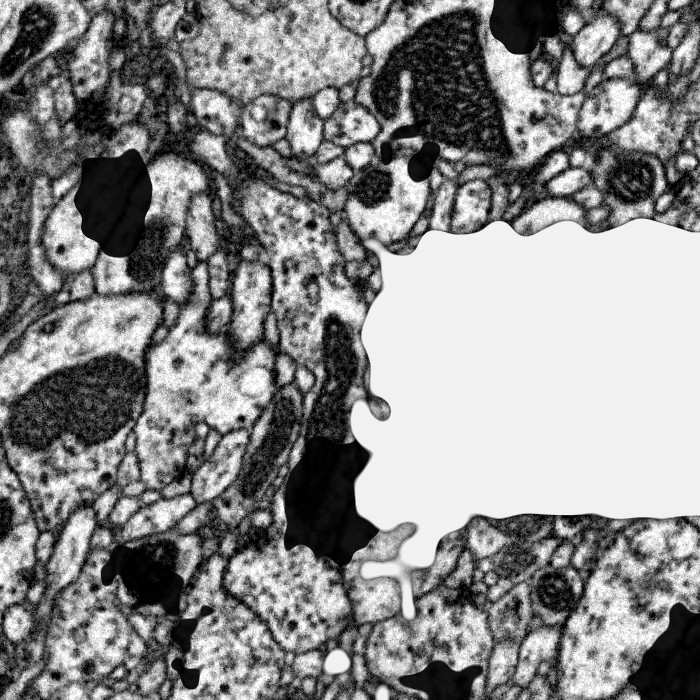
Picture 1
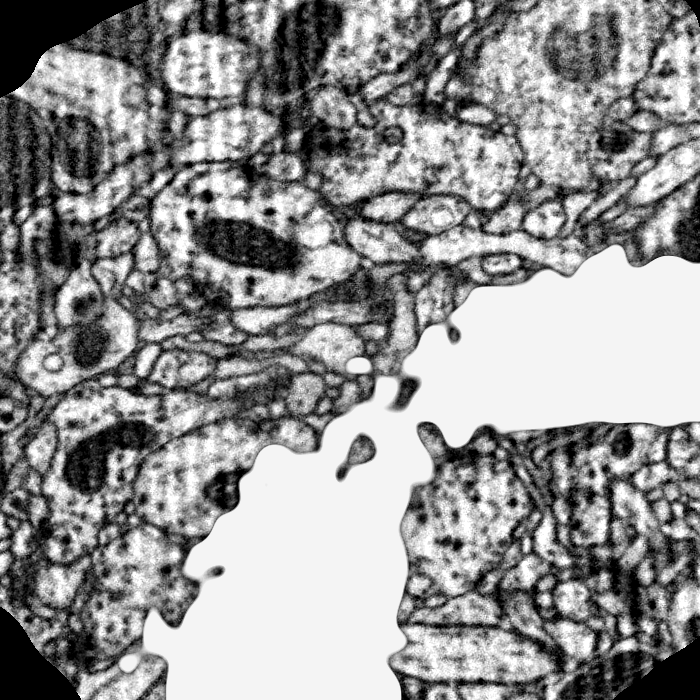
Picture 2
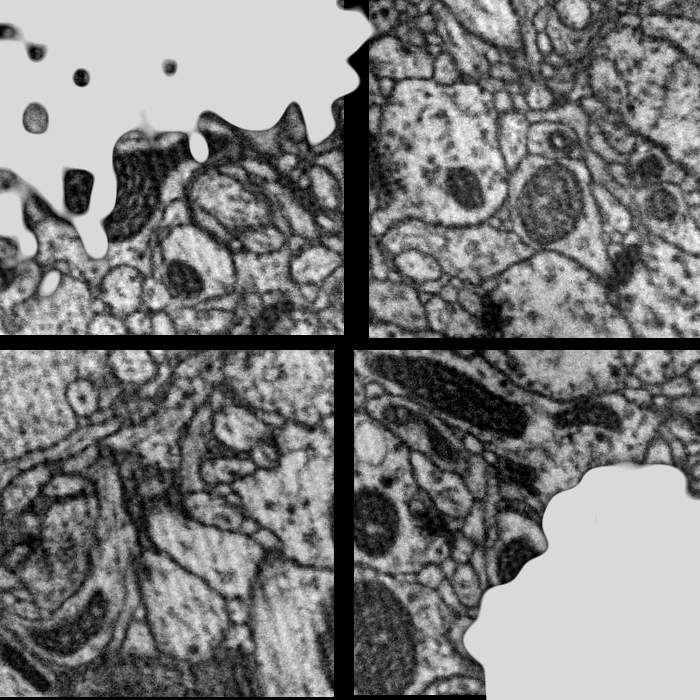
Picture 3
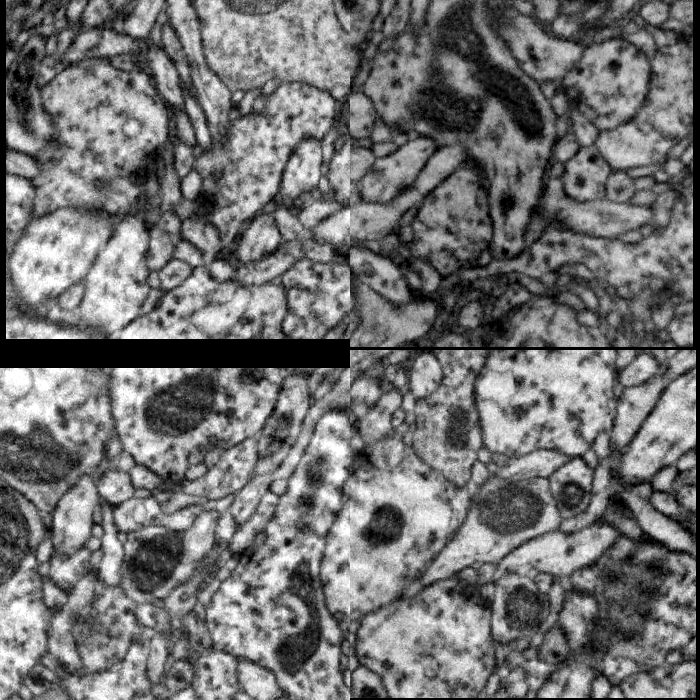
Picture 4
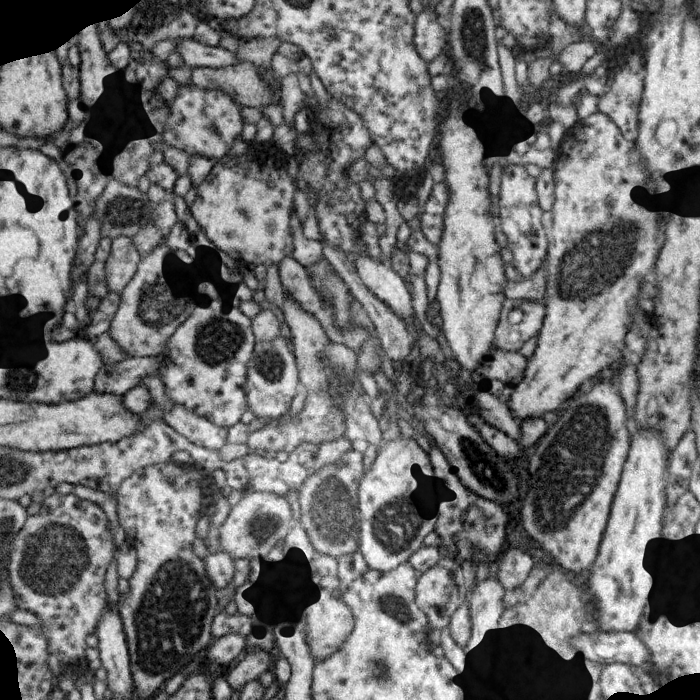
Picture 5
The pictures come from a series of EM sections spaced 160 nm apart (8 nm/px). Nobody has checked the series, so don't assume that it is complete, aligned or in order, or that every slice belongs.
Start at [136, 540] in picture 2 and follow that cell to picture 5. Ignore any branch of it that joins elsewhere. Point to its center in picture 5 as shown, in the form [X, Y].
[207, 122]

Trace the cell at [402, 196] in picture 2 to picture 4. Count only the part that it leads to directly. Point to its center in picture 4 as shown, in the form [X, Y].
[262, 239]

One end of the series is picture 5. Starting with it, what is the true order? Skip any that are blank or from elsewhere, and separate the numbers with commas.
5, 1, 3, 4, 2

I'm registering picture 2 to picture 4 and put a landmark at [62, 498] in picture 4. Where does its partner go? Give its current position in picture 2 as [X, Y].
[70, 203]

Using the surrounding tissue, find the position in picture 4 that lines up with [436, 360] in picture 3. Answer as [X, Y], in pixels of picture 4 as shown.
[348, 452]

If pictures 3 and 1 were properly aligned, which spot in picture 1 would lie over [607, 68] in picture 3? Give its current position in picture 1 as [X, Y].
[655, 542]

